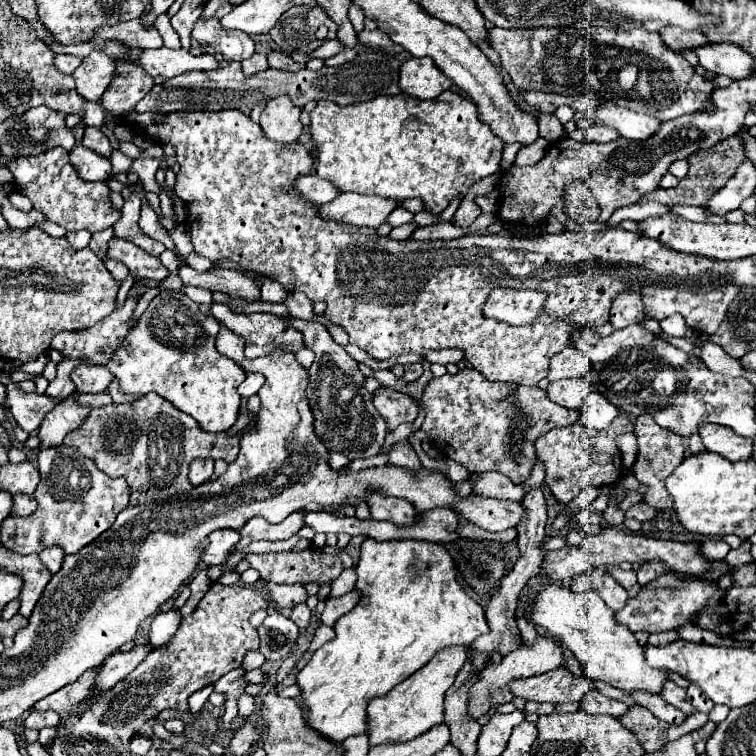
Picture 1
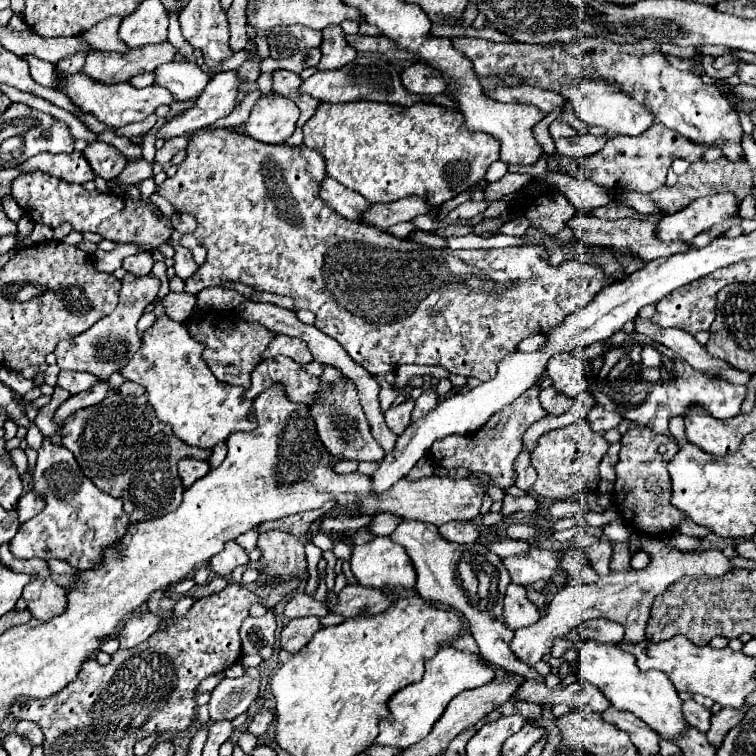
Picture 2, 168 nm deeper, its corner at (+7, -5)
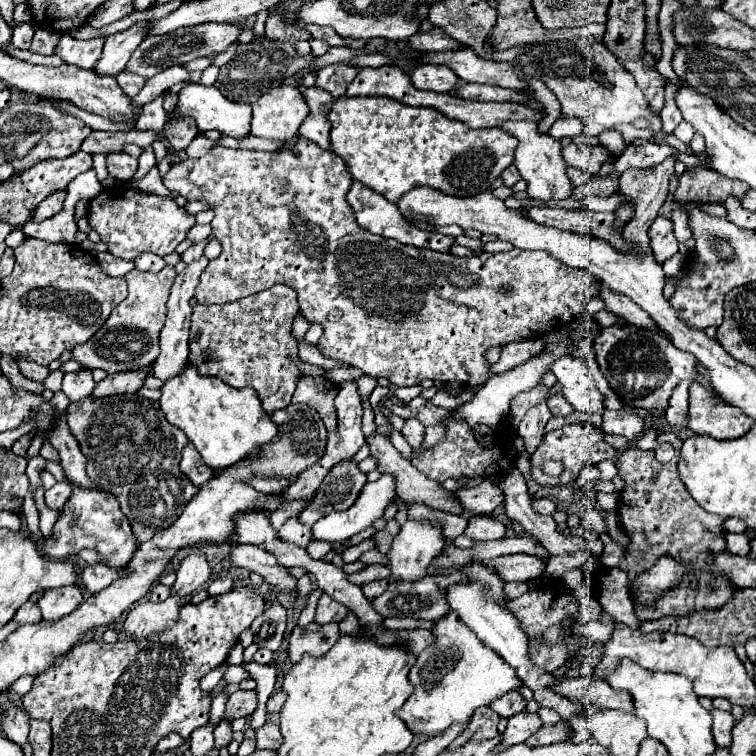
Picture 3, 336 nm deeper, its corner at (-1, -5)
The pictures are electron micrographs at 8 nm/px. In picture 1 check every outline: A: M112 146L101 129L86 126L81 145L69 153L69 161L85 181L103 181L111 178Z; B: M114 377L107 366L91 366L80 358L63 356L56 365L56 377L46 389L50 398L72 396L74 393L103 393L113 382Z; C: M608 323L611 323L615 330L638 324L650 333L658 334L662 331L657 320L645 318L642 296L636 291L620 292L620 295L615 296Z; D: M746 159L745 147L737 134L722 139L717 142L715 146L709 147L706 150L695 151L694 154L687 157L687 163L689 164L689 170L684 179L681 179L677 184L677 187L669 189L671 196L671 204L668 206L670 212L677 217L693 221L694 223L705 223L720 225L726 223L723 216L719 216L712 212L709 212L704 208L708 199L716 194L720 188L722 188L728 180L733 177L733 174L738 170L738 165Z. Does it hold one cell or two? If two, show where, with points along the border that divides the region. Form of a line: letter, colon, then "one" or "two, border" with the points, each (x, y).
A: two, border (80, 145), (96, 150), (109, 158)
B: two, border (85, 362), (77, 366), (70, 373), (70, 378), (76, 391)
C: one
D: two, border (671, 204), (673, 202), (684, 202), (703, 207)

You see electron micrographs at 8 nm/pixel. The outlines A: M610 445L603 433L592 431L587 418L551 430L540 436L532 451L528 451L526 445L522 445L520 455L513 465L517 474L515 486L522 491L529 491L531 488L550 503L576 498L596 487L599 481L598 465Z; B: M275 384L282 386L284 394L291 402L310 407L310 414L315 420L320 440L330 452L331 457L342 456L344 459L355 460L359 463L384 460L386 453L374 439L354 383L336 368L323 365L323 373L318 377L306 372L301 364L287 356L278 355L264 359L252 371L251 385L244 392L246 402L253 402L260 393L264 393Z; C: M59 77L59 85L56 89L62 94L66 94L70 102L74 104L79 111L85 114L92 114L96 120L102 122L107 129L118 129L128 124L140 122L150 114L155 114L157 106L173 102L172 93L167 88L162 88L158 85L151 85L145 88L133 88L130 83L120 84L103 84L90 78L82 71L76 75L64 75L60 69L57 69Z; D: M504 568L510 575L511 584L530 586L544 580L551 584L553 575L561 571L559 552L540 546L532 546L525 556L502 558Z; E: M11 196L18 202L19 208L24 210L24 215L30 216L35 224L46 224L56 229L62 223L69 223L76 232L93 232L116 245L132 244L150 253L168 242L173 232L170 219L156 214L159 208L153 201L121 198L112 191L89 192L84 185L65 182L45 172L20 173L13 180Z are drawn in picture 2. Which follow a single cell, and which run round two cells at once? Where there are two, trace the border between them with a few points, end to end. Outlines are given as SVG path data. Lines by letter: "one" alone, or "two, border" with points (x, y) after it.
A: two, border (531, 451), (530, 462), (536, 472), (532, 488)
B: two, border (319, 376), (319, 388), (315, 392), (315, 401), (309, 406)
C: one
D: one
E: one

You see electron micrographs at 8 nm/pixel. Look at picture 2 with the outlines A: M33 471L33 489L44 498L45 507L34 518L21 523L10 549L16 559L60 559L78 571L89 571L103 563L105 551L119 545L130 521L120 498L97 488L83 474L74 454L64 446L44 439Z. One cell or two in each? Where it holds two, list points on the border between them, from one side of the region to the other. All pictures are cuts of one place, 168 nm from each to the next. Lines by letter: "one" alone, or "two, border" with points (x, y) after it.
A: one

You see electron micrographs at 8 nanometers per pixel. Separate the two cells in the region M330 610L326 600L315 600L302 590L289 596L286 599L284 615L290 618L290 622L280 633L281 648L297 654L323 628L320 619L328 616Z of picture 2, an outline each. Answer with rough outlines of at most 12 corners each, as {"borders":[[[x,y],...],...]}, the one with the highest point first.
{"borders":[[[299,590],[286,599],[284,615],[323,618],[331,608]],[[316,616],[290,619],[281,648],[297,654],[323,628]]]}

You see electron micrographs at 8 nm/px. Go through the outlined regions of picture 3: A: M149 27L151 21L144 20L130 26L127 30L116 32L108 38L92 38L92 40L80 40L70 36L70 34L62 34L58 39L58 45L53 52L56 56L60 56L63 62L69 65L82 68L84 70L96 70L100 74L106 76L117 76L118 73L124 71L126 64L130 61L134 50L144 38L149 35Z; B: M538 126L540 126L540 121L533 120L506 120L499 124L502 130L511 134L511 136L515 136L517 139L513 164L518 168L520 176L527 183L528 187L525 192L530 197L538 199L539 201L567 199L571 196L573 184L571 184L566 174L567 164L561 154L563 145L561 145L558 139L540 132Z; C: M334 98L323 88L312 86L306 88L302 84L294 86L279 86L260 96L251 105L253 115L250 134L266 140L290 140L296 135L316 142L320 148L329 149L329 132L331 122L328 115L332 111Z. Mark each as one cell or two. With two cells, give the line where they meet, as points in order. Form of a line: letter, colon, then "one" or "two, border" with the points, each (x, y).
A: two, border (105, 38), (102, 44), (101, 56), (93, 69)
B: one
C: two, border (297, 88), (308, 108), (307, 114), (299, 125), (299, 133)

